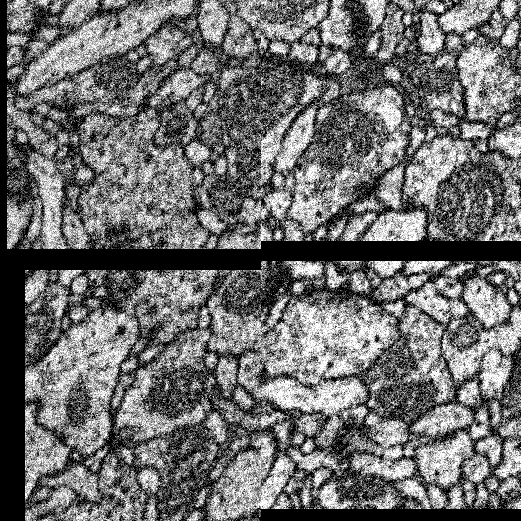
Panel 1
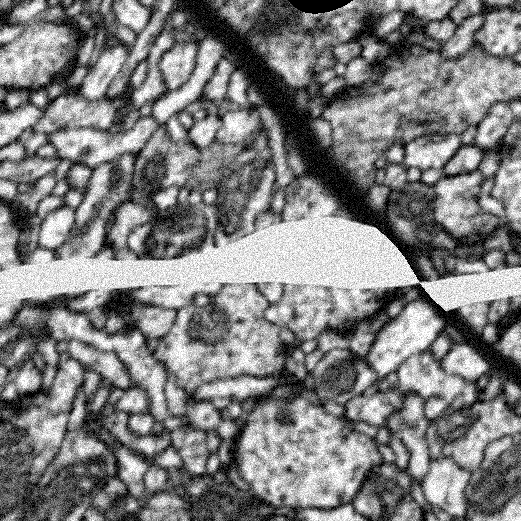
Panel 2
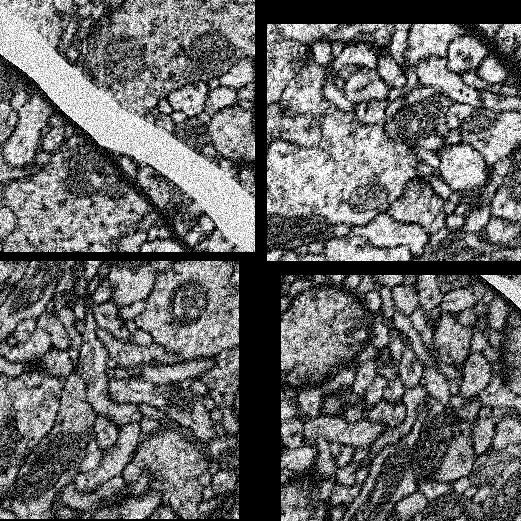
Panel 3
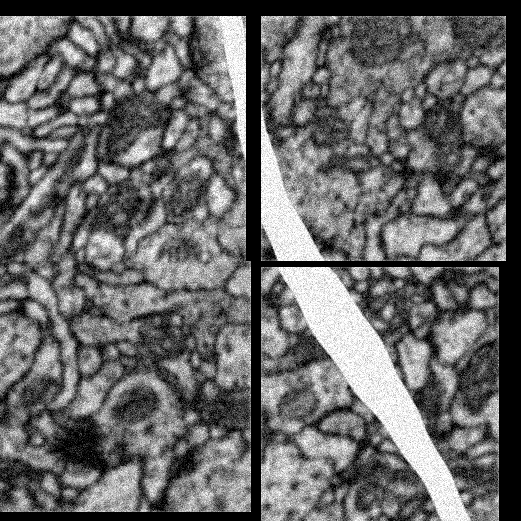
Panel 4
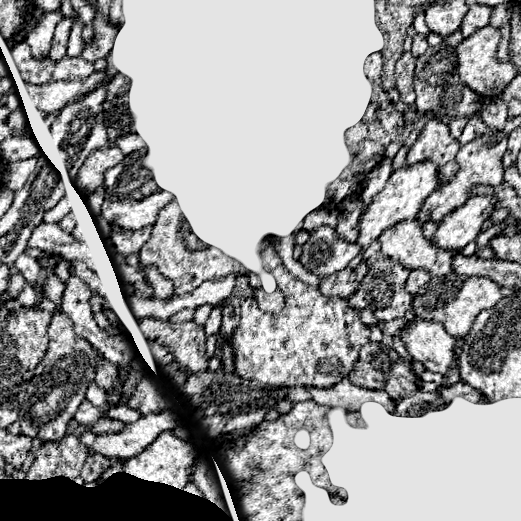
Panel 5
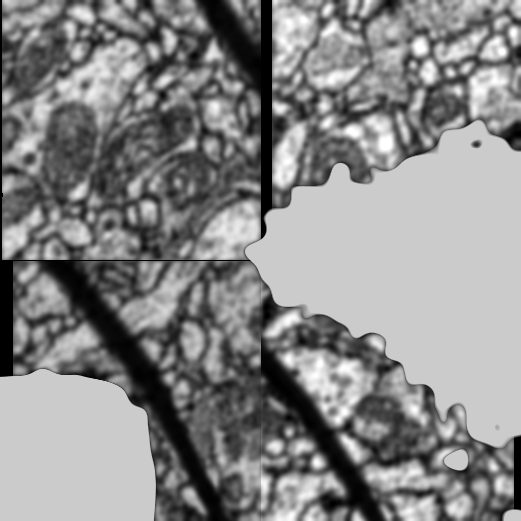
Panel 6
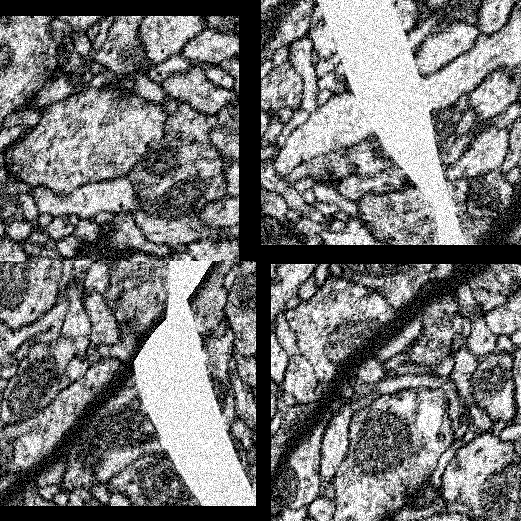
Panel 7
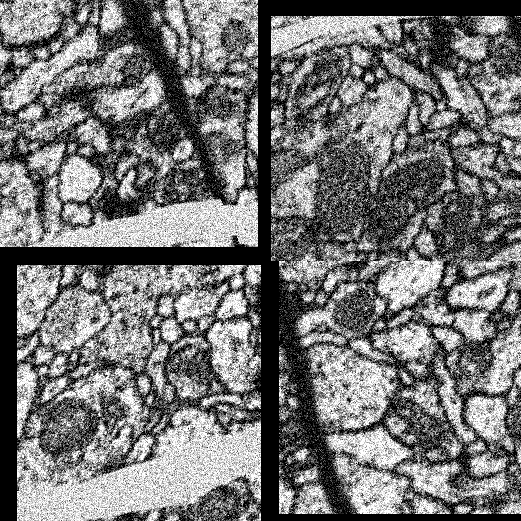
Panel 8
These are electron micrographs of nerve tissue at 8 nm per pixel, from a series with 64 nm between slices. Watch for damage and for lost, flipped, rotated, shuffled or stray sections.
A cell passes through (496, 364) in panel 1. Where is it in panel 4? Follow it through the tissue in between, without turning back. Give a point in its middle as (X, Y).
(415, 357)

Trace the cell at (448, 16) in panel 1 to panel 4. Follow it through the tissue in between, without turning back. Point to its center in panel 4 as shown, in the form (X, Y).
(446, 82)

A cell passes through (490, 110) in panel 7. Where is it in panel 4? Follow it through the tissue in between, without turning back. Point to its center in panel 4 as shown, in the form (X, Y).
(149, 26)

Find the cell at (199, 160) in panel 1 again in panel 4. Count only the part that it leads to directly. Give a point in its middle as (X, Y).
(114, 175)

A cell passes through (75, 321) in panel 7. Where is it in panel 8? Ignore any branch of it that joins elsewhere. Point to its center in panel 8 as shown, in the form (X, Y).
(361, 56)

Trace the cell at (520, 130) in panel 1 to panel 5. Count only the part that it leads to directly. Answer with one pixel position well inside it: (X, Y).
(481, 161)

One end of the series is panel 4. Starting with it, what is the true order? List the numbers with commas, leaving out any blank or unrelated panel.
4, 3, 5, 2, 8, 6, 7, 1

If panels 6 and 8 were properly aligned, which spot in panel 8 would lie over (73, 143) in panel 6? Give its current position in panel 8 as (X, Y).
(348, 181)

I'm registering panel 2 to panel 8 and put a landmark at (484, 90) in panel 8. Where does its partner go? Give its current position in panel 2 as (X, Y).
(168, 363)

